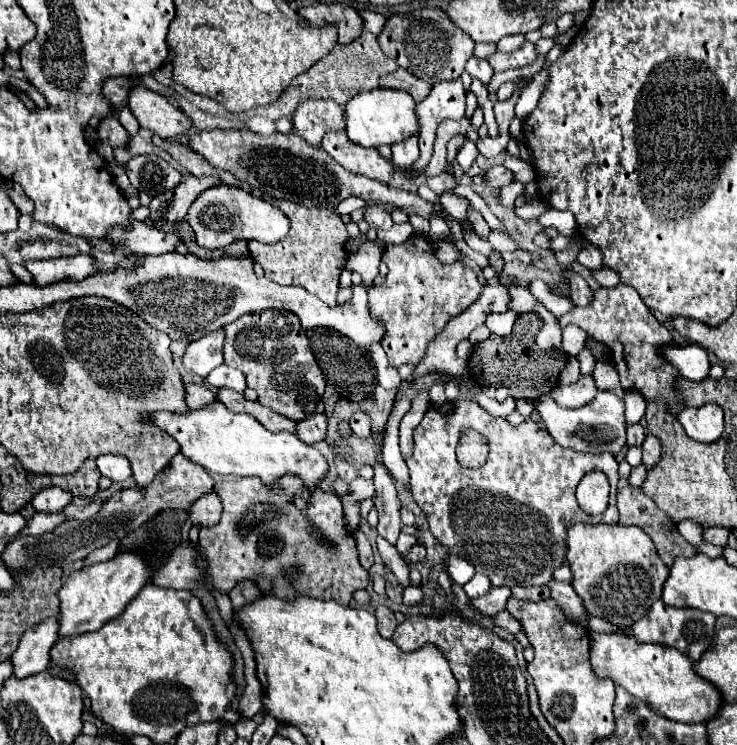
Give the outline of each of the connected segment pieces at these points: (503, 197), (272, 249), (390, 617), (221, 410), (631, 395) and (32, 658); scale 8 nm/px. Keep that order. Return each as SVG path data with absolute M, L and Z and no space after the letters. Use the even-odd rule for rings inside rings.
M512 182L512 184L508 184L506 188L500 188L500 190L498 190L496 200L498 200L500 204L504 204L504 206L514 206L514 200L516 200L518 194L522 194L522 190L524 190L524 184Z
M272 198L272 202L290 220L290 230L284 240L270 246L250 240L248 254L252 256L254 262L262 264L268 280L278 284L302 286L328 306L337 306L338 278L348 258L346 250L348 232L344 222L340 220L340 216L336 216L332 208L308 208L304 204L290 204L290 200L278 200L278 198Z
M376 606L376 620L378 620L378 632L382 638L390 638L394 628L398 626L396 618L394 618L394 612L386 606Z
M212 402L210 406L186 414L170 414L160 412L154 416L154 424L158 428L166 428L170 436L174 436L182 448L182 454L196 464L204 466L208 472L224 474L224 476L256 476L268 488L274 488L276 482L292 474L302 480L302 494L292 496L292 504L298 510L306 510L310 494L318 488L320 480L328 474L328 462L320 450L304 444L292 432L268 432L258 420L250 414L230 412L222 402Z
M638 390L624 391L626 424L636 424L645 415L646 401Z
M50 618L34 628L28 628L16 648L16 652L10 656L14 676L26 678L32 674L38 674L46 670L50 658L50 648L58 640L58 618Z

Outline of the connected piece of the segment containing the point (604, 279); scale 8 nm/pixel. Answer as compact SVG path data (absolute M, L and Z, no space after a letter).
M600 268L600 270L594 270L592 272L592 278L600 284L600 286L616 286L616 284L620 284L620 278L618 278L618 274L614 272L614 270L610 270L610 268Z

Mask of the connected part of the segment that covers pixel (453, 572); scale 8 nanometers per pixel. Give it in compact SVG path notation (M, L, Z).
M448 554L446 556L446 562L444 562L444 570L448 572L448 576L464 586L472 576L474 576L474 566L468 562L468 560L462 560L460 556L454 556L454 554Z

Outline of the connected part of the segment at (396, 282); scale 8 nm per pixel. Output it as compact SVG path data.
M414 234L404 244L386 246L382 260L390 268L386 282L368 290L370 312L386 326L382 348L394 368L400 368L402 364L418 364L426 352L426 344L434 340L434 334L442 332L450 318L458 316L478 300L482 286L474 270L468 266L440 264L430 242L420 234Z

